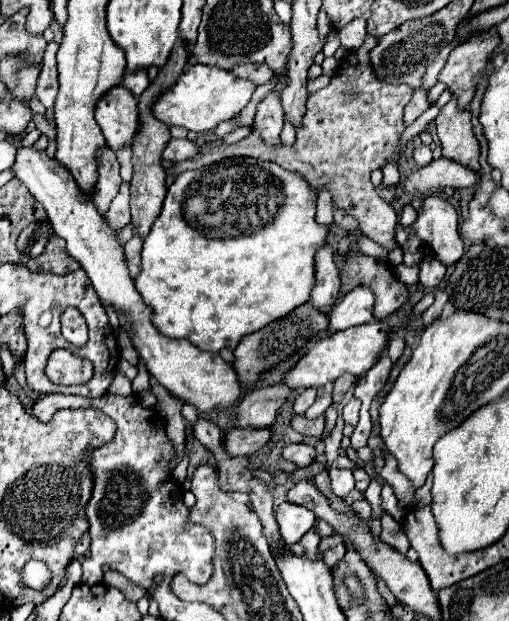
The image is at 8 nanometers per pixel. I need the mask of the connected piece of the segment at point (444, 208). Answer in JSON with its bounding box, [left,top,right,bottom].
[397,194,464,266]

